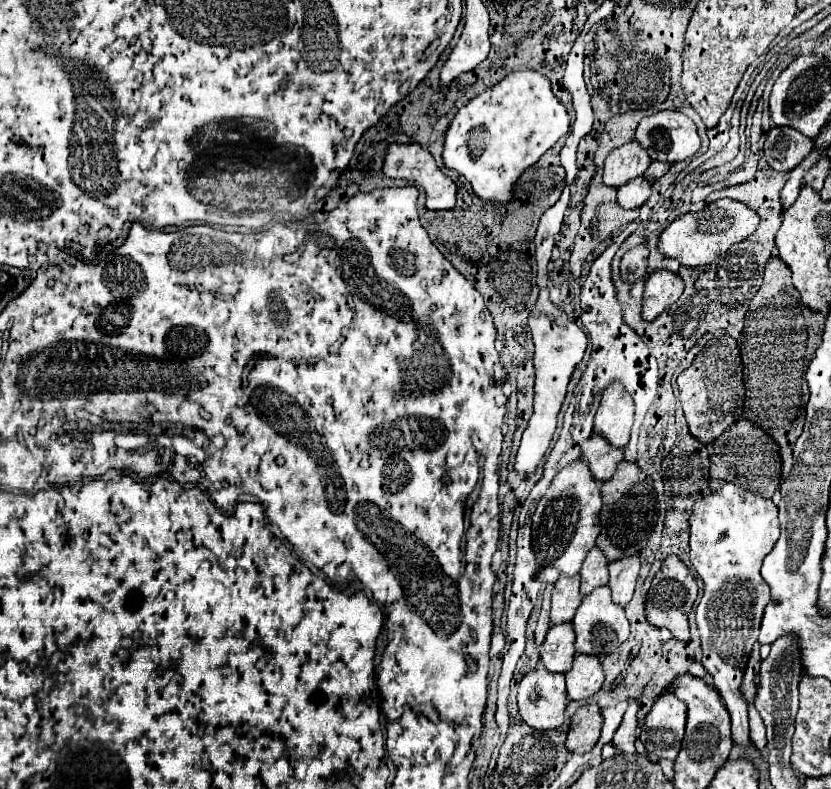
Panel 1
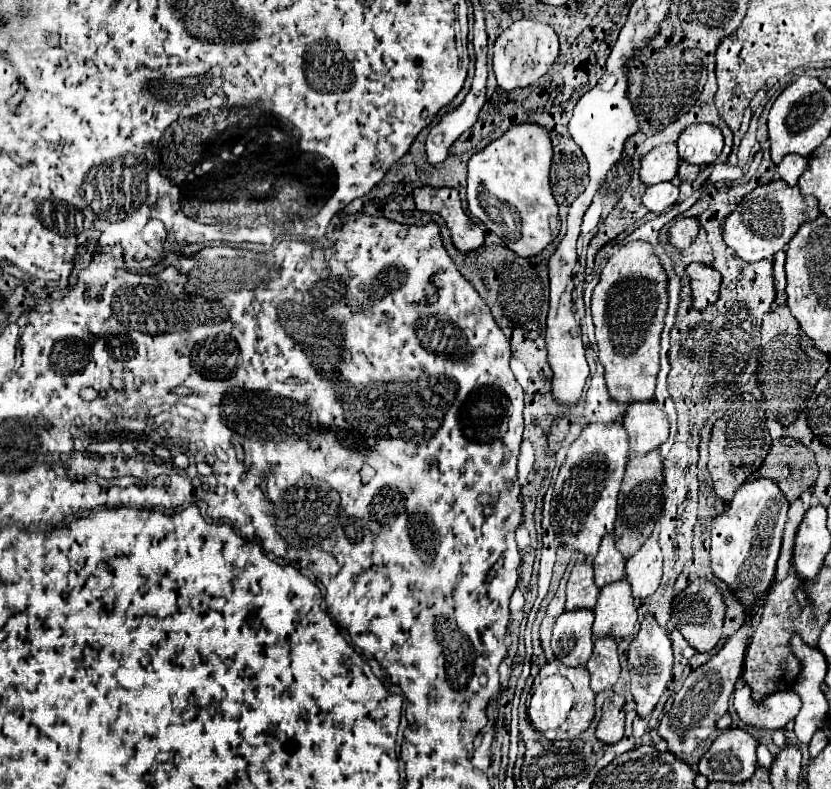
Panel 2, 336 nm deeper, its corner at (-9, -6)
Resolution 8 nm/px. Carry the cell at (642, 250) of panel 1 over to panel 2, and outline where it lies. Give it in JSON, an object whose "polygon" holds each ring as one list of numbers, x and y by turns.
{"polygon":[[689,217,689,219,679,219,671,229,669,229,669,241,677,247,677,249,687,249,697,233,701,229,699,217]]}

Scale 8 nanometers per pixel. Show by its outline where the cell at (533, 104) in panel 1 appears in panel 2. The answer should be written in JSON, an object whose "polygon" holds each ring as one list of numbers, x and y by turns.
{"polygon":[[531,123,531,125,511,127,503,137,489,143,481,153,475,153,467,165,469,167,467,201,471,215,477,217,497,237,501,237,501,241,519,257,541,255,543,249,553,243,553,239,559,235,561,229,559,207,549,187,551,157,553,157,553,145,549,139,549,131,537,123]]}

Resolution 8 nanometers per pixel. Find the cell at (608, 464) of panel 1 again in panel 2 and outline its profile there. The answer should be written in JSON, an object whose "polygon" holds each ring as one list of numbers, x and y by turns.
{"polygon":[[655,399,647,403,631,403,623,425,629,435,629,449,633,455,645,455,657,449,669,437,669,417,661,411]]}

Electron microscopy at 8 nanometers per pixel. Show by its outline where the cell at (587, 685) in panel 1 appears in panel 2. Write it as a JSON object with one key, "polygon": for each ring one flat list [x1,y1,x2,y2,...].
{"polygon":[[595,639,595,651,587,661,587,671,591,673,591,689,595,693,615,685,621,671,615,639]]}

